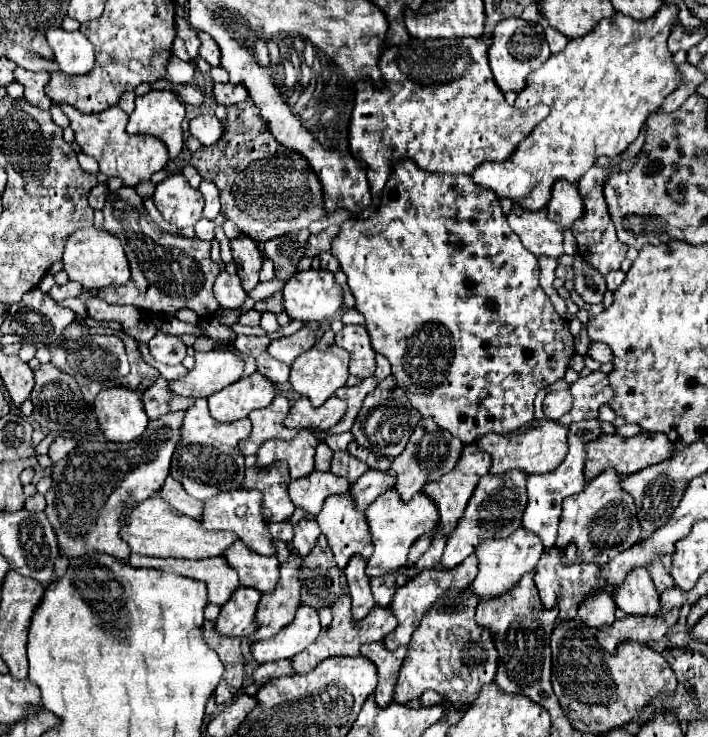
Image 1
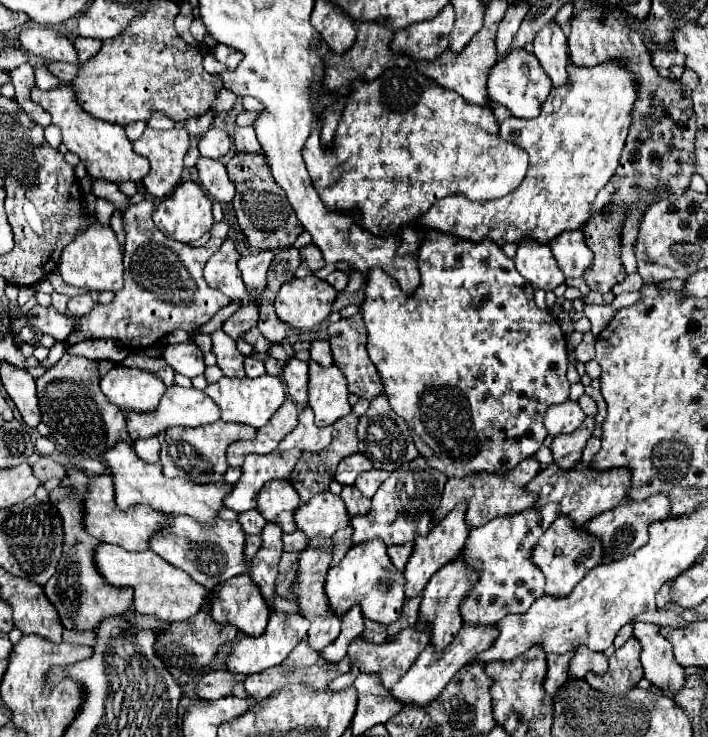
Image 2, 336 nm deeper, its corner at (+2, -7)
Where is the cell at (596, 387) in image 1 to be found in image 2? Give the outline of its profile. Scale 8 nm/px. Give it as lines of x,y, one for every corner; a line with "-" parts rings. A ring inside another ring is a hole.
586,417
584,423
576,431
572,431
568,435
554,437
554,441
550,445
554,463
560,465
562,469
574,467
580,461
582,449
586,445
586,441
592,437
592,431
594,431
594,417

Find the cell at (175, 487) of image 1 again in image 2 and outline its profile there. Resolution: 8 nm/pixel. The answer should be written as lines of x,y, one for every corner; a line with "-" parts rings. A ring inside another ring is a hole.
64,355
54,367
36,379
38,401
42,411
42,421
50,427
50,439
64,451
76,451
76,455
102,457
118,441
132,445
126,431
126,419
104,399
100,391
100,375
96,363
84,357

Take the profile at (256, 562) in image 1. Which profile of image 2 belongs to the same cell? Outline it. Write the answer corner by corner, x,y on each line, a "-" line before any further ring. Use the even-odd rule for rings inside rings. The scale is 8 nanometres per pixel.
168,519
168,523
172,523
172,531
156,535
156,539
150,543
150,549
174,567
186,571
202,587
208,587
212,591
220,583
248,573
244,555
246,533
242,531
240,523
224,519
220,519
220,523
212,523
212,527
200,527
200,523
192,523
192,519

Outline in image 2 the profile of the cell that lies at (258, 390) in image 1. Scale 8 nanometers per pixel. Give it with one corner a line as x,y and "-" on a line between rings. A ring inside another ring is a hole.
268,373
262,375
262,377
256,377
256,379
228,379
228,377
222,377
220,381
210,383
204,391
220,405
222,421
244,423
244,425
250,425
254,429
264,427
286,399
286,391
284,391
284,385
282,385
280,377
272,377

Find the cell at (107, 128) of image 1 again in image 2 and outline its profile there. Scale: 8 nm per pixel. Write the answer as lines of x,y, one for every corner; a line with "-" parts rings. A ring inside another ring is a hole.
68,85
52,89
52,91
40,91
38,87
34,87
32,89
32,101
42,105
52,115
52,123
62,129
62,143
68,147
68,151
72,151
80,157
80,161
86,165
86,169
92,177
114,181
114,183
120,183
120,181
140,183
148,175
150,163
148,163
148,159
140,157
132,149
132,143
128,141
124,127
90,117
72,99

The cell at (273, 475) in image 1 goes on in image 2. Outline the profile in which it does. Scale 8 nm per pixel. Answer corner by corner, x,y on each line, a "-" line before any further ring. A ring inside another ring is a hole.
276,479
264,487
258,495
258,511
264,515
266,521
276,523
282,527
284,533
292,533
296,523
292,519
292,511
300,505
298,493
290,481

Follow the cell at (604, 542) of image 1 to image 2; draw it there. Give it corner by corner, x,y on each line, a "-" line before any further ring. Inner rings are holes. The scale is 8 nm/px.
568,515
556,517
552,527
540,537
540,543
536,543
532,555
532,559
536,559
536,565
546,575
546,593
556,597
568,595
576,587
576,583
584,579
586,571
602,563
602,557
604,557
604,545
600,537
592,535
586,529
578,529

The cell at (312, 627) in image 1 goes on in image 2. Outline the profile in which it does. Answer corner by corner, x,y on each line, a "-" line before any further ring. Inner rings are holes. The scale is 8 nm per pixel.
272,613
266,631
260,637
242,637
234,649
228,655
228,669
236,671
236,673
260,673
268,667
280,665
288,653
296,647
296,643
300,643
300,639
306,637
310,627
310,621
304,619
302,615
288,615
288,613

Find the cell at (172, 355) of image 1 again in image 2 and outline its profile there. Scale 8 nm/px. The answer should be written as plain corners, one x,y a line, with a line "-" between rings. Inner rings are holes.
186,341
186,343
178,343
178,345
166,345
162,351
164,361
180,375
186,377
196,377
202,375
206,365
202,359
202,351
194,345
194,341

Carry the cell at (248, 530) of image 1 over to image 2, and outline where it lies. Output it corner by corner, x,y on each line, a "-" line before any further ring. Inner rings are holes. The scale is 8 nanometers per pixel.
118,443
116,447
106,451
106,465
112,471
114,487
116,487
116,505
122,511
128,511
136,505
148,505
164,515
180,517
188,515
196,519
198,523
206,525
218,519
220,509
224,507
222,495
228,495
232,491
232,485
228,483
208,483
208,485
196,485
184,479
166,479
160,471
160,463
144,463
128,443

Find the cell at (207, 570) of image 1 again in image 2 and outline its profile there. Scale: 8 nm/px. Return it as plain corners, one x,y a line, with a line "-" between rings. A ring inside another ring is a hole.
102,543
96,549
96,563
100,567
100,573
108,583
116,587
132,587
134,589
134,611
158,617
164,623
176,623
176,621
188,621
192,619
208,601
210,591
206,587
200,587
192,577
176,567
172,567
168,561
160,559
152,549
130,553
120,547
112,547
108,543

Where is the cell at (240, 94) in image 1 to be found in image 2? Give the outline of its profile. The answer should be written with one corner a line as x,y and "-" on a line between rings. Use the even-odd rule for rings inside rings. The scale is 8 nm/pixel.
234,127
234,133
232,133
232,141
234,141
234,147
236,151
260,151
260,143
256,139
256,133
254,133
254,127

